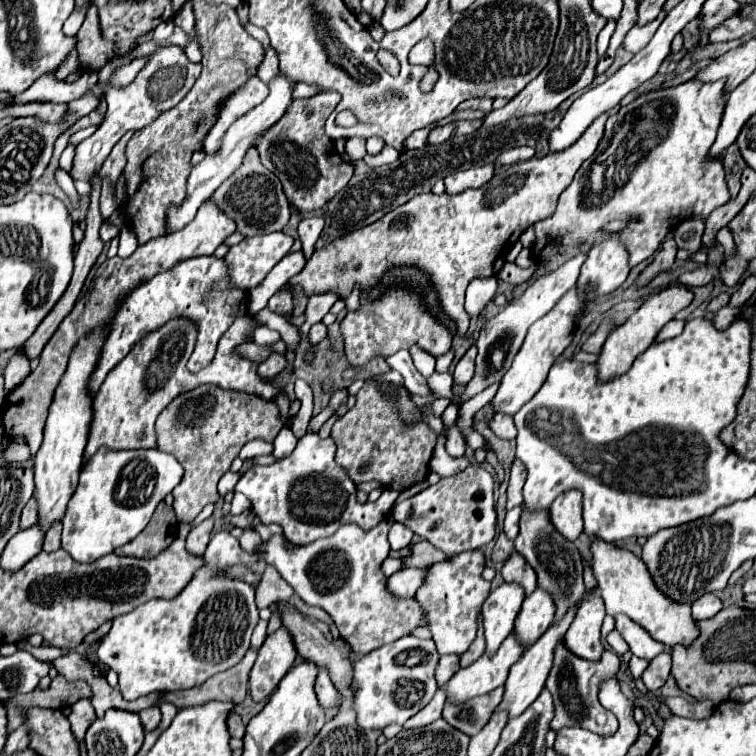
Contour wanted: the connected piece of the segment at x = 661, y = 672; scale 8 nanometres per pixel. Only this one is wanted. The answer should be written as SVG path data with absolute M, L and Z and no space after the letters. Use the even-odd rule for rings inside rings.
M662 651L660 655L656 655L650 661L646 671L642 673L642 681L644 681L648 691L654 693L654 691L658 691L666 683L668 675L670 675L670 665L672 665L672 657L670 657L668 651Z

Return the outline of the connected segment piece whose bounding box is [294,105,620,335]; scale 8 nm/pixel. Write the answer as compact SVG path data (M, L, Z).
M620 105L600 115L566 151L552 151L540 159L534 157L514 163L480 189L468 189L462 195L416 195L380 221L352 231L316 251L302 273L294 277L294 283L302 285L306 295L338 291L344 299L354 283L366 289L376 285L390 267L416 265L432 275L444 313L456 321L458 333L464 335L470 325L470 317L464 309L464 291L468 283L474 277L496 275L522 231L554 213L558 195L572 183L578 167L596 151L604 135L606 120L618 113L618 109Z

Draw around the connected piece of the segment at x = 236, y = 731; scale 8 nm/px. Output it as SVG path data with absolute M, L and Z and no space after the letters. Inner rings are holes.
M232 713L228 721L230 721L230 723L228 723L228 725L230 725L230 735L232 735L232 737L236 737L236 739L242 739L242 737L244 737L246 727L244 727L244 723L242 723L240 715L238 715L238 713Z

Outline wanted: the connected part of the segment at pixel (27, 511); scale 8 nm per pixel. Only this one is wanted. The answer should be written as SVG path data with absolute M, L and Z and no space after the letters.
M30 499L28 505L24 507L22 511L22 517L20 517L20 529L28 529L32 525L38 523L38 505L36 505L36 499Z

